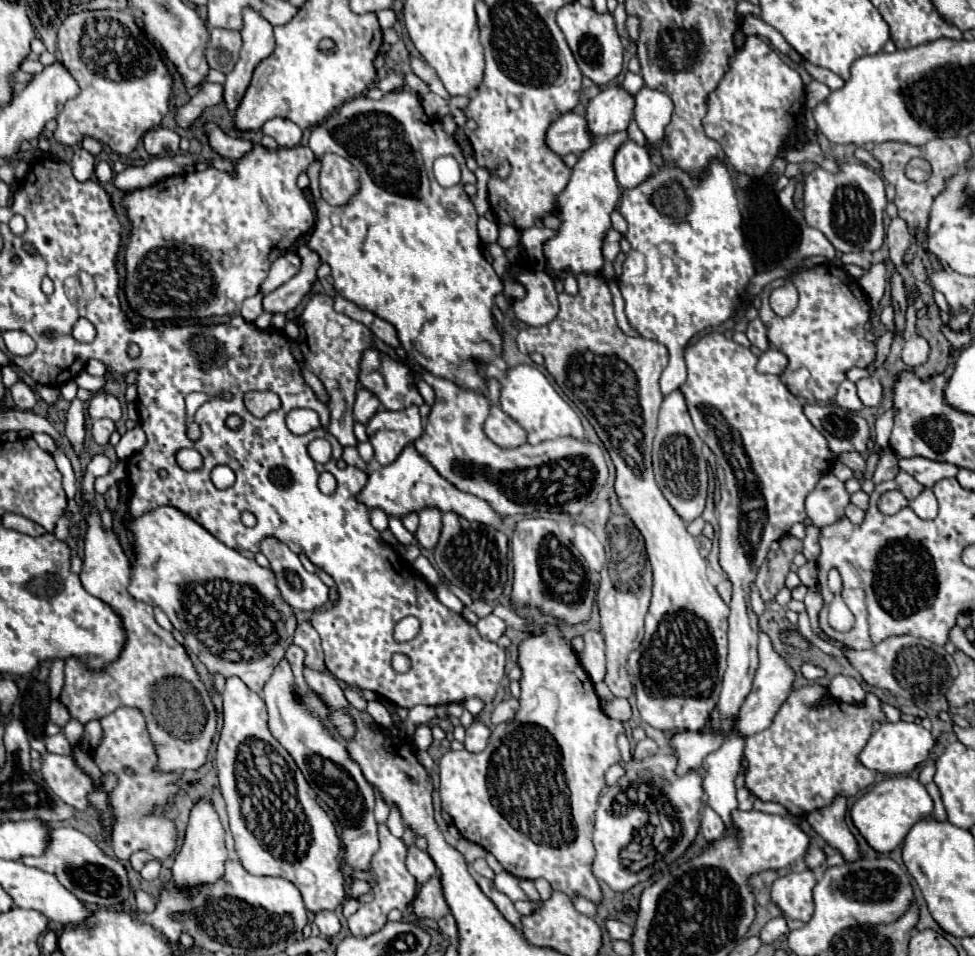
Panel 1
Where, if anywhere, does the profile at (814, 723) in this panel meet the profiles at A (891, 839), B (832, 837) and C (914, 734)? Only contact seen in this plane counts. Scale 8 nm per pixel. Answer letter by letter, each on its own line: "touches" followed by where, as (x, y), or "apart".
A: touches (870, 786)
B: touches (828, 805)
C: touches (861, 751)

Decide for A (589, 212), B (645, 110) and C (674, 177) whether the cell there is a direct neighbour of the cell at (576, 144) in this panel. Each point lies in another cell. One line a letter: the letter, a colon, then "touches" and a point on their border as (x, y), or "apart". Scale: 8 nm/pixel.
A: touches (586, 148)
B: apart
C: apart

